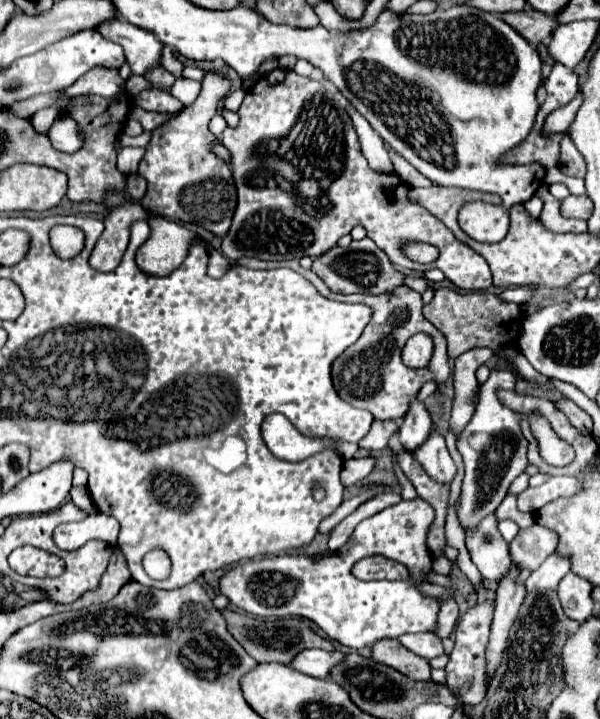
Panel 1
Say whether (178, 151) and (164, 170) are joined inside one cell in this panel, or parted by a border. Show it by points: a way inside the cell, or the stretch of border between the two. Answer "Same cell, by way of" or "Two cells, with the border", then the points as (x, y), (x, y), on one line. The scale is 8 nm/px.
Same cell, by way of (171, 161)

